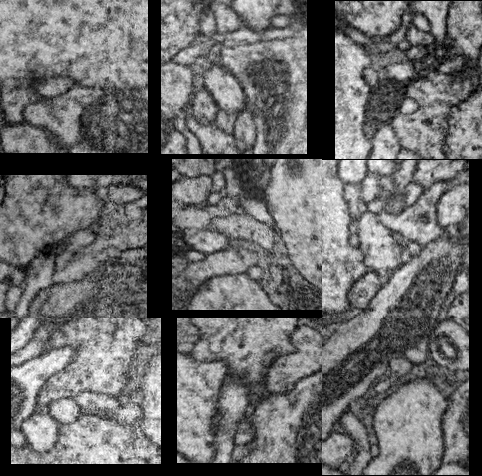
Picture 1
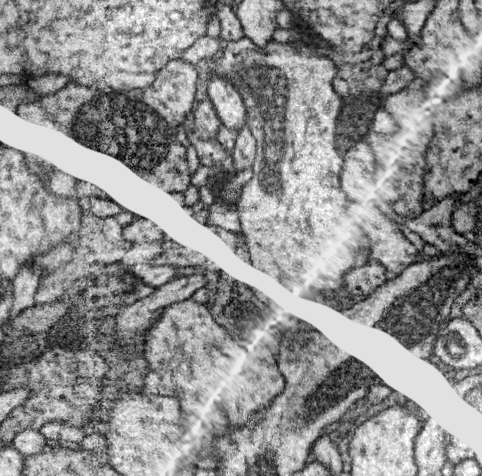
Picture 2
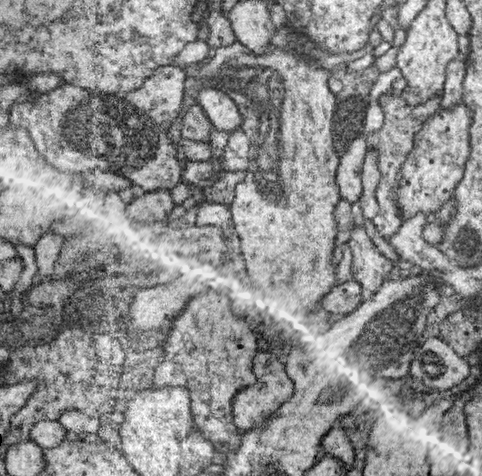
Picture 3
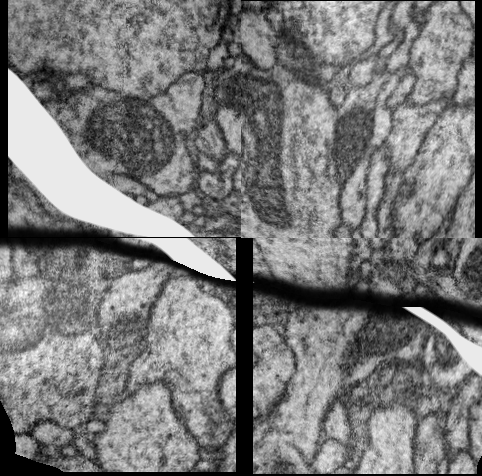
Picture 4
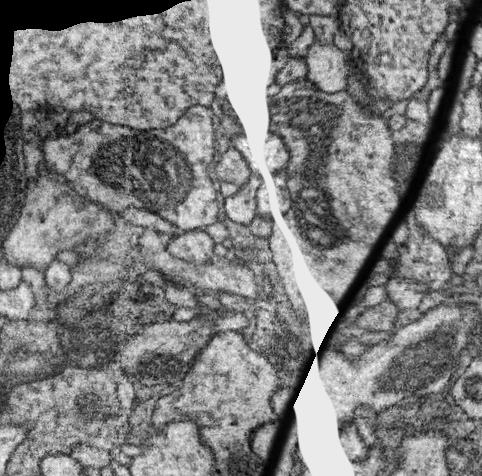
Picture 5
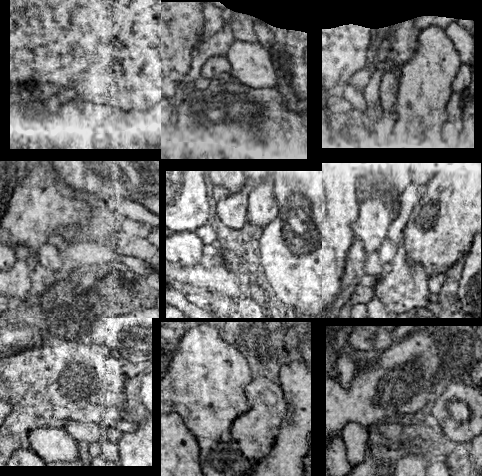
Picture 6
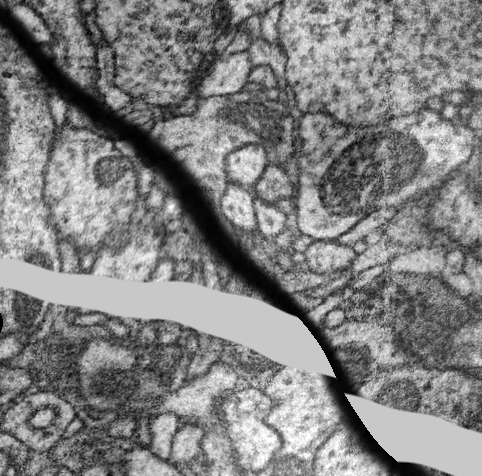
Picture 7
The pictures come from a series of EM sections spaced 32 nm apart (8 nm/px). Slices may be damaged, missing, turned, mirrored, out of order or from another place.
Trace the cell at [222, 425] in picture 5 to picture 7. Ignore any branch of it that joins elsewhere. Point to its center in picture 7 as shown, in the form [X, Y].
[311, 400]

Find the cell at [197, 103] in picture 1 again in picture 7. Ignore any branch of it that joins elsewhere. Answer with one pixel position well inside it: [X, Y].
[276, 183]

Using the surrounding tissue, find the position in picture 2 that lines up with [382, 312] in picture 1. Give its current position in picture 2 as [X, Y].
[386, 303]

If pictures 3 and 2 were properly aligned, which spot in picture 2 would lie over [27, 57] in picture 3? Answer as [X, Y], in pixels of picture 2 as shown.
[34, 59]

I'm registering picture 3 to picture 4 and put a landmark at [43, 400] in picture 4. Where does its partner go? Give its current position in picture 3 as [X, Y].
[70, 391]

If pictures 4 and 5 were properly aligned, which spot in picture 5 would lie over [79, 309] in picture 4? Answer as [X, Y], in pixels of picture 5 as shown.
[105, 347]

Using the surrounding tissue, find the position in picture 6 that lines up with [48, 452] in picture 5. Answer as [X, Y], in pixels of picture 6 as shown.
[36, 423]

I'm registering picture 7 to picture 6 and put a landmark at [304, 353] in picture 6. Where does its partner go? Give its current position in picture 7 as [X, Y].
[213, 356]

